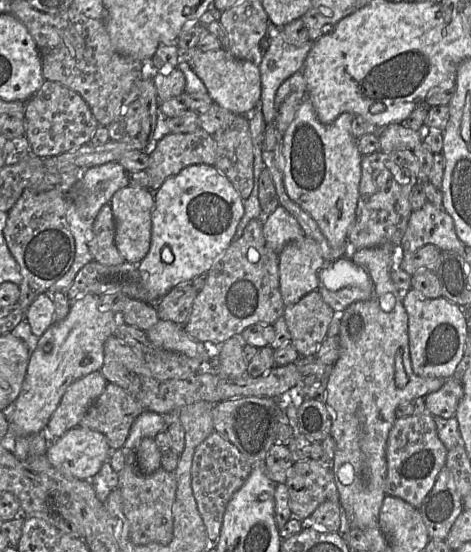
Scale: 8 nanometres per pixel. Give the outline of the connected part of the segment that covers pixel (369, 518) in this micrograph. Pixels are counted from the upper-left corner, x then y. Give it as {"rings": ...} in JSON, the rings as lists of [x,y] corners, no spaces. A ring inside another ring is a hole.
{"rings":[[[383,245],[351,250],[345,256],[367,272],[373,284],[373,294],[368,300],[357,301],[339,314],[340,354],[326,383],[326,405],[331,410],[332,420],[330,434],[336,443],[332,468],[342,507],[342,527],[339,530],[341,534],[351,528],[379,526],[380,508],[386,496],[386,444],[389,432],[397,419],[396,409],[402,403],[423,401],[422,398],[438,391],[446,382],[444,378],[421,377],[412,369],[408,315],[402,303],[401,293],[391,280],[391,270],[397,265],[397,251],[398,248]]]}

